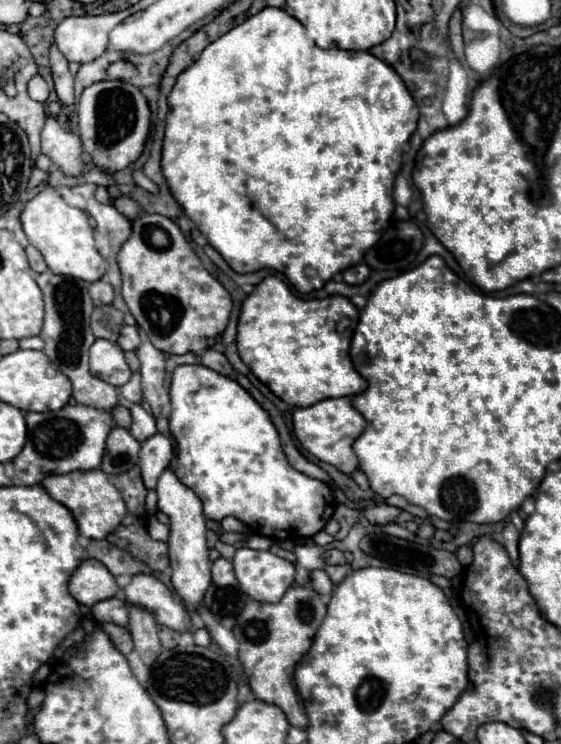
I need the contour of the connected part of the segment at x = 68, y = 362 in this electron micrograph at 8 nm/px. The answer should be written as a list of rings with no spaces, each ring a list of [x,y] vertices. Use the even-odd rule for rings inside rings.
[[[43,272],[35,276],[35,282],[39,284],[43,292],[45,302],[45,320],[41,338],[45,342],[43,352],[51,358],[51,362],[71,380],[73,386],[73,398],[79,404],[111,410],[117,406],[117,388],[109,386],[107,382],[101,382],[101,378],[93,378],[89,374],[89,348],[95,342],[95,336],[89,328],[89,316],[93,312],[93,302],[87,292],[87,282],[69,278],[69,276],[57,276],[53,272]]]

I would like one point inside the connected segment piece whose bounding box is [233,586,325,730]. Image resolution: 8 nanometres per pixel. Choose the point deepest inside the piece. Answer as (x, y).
(272, 638)

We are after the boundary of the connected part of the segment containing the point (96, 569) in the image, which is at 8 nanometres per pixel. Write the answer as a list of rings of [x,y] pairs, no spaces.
[[[93,558],[83,560],[69,580],[71,596],[83,606],[93,606],[105,598],[113,598],[119,590],[115,576],[105,568],[105,564]]]

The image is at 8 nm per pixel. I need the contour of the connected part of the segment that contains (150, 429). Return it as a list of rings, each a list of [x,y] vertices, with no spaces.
[[[133,404],[131,406],[131,416],[133,416],[133,422],[131,422],[131,428],[129,432],[133,434],[133,438],[137,438],[139,442],[151,438],[157,428],[155,428],[155,418],[143,410],[141,404]]]

